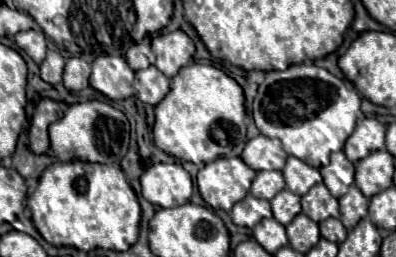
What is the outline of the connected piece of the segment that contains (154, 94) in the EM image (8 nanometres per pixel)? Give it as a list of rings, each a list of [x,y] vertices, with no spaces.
[[[149,66],[145,70],[137,70],[135,72],[135,90],[137,90],[137,98],[145,104],[159,104],[165,94],[169,92],[169,78],[163,76],[155,66]]]

